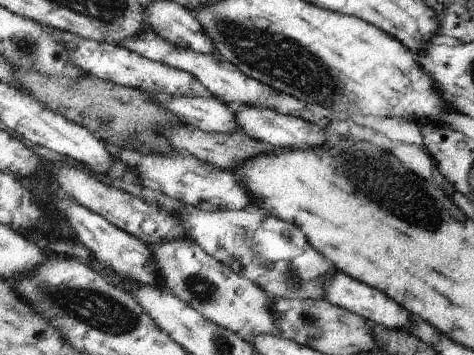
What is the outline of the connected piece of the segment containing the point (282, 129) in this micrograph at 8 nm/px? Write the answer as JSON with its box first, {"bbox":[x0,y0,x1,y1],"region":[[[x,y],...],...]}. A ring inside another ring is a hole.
{"bbox":[234,104,329,148],"region":[[[242,104],[234,113],[236,124],[252,138],[264,140],[274,148],[308,148],[322,144],[329,135],[324,130],[313,133],[308,130],[308,122],[288,114],[274,112],[270,108],[258,108],[250,104]]]}

